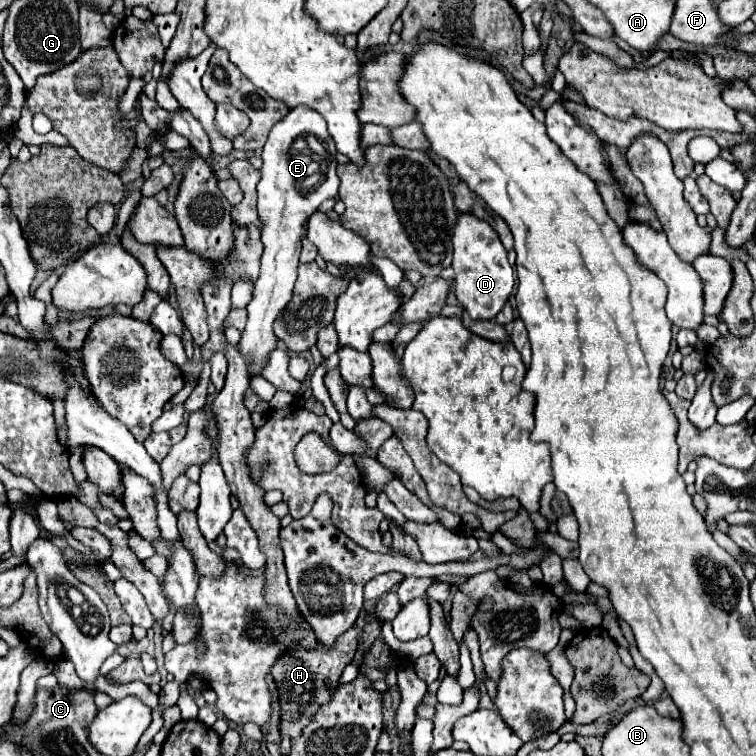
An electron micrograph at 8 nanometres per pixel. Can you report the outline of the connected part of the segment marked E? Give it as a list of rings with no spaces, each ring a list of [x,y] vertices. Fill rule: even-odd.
[[[308,107],[290,109],[290,113],[272,127],[268,141],[262,151],[262,179],[258,183],[258,217],[262,229],[262,269],[254,283],[252,299],[248,303],[248,321],[238,341],[238,351],[244,355],[250,377],[262,375],[268,355],[276,349],[278,337],[272,331],[272,323],[278,313],[290,303],[292,289],[296,281],[298,257],[302,239],[306,237],[308,217],[326,201],[338,195],[338,175],[336,175],[336,145],[328,135],[326,121],[320,113]],[[318,139],[318,147],[310,147],[306,141]]]

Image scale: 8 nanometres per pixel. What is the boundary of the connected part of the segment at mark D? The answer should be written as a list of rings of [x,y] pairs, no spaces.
[[[460,213],[452,243],[454,243],[454,261],[452,261],[454,293],[458,297],[458,303],[470,313],[472,319],[478,321],[494,319],[514,289],[514,271],[508,263],[506,249],[500,243],[498,233],[486,221],[476,219],[474,215]]]

